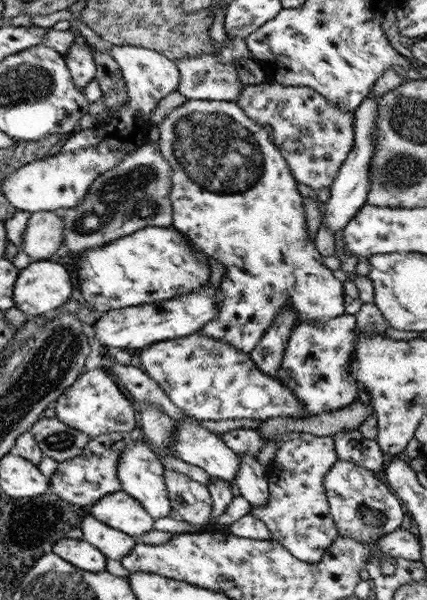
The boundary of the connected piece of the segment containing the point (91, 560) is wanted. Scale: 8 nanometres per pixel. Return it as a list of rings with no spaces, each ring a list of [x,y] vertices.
[[[84,539],[58,540],[52,544],[52,553],[83,571],[100,572],[105,570],[104,565],[107,558]]]

